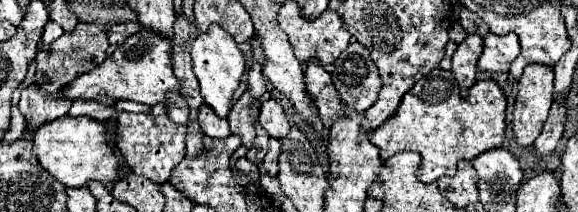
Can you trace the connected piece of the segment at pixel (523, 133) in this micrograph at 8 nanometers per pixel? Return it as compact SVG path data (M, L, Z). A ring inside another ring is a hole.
M541 63L525 67L513 111L513 131L519 145L533 145L553 103L553 69Z

